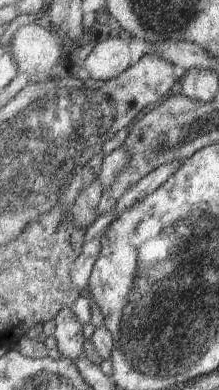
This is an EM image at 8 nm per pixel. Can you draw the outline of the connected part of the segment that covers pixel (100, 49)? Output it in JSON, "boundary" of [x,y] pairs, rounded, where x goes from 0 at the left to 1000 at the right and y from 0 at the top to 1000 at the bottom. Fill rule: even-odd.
{"boundary":[[[502,92],[447,110],[370,164],[420,203],[489,208],[539,200],[616,162],[584,103]]]}

